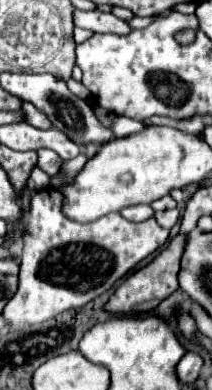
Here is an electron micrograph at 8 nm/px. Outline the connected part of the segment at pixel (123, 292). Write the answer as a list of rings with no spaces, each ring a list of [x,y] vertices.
[[[177,234],[169,244],[167,248],[157,254],[147,266],[139,268],[137,272],[133,272],[117,290],[115,294],[109,298],[107,302],[107,312],[115,314],[115,316],[121,316],[121,314],[131,314],[131,310],[139,310],[139,312],[147,312],[147,310],[153,310],[159,302],[149,302],[149,300],[165,300],[169,294],[173,294],[177,288],[179,288],[179,282],[177,282],[177,274],[179,274],[179,260],[181,260],[181,254],[185,250],[185,244],[187,244],[187,234]]]

